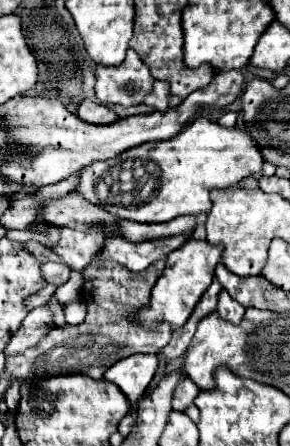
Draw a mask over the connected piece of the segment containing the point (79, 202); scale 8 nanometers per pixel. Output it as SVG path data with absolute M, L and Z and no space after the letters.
M69 192L57 200L39 200L39 204L41 204L39 216L55 226L87 230L87 222L93 220L113 222L113 216L107 210L91 204L77 192Z

